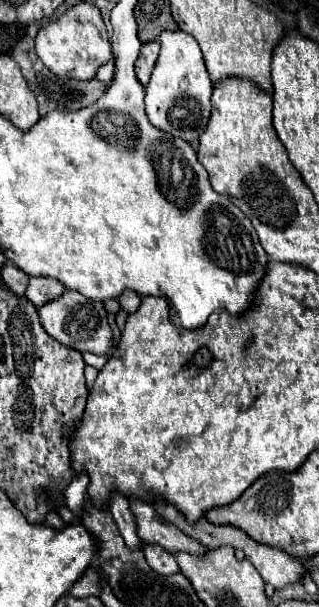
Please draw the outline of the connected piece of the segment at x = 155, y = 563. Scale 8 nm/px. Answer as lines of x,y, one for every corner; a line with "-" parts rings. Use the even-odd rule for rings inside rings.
146,545
142,551
148,565
159,575
168,577
172,573
180,571
180,567
176,563
176,557
166,553
160,545

